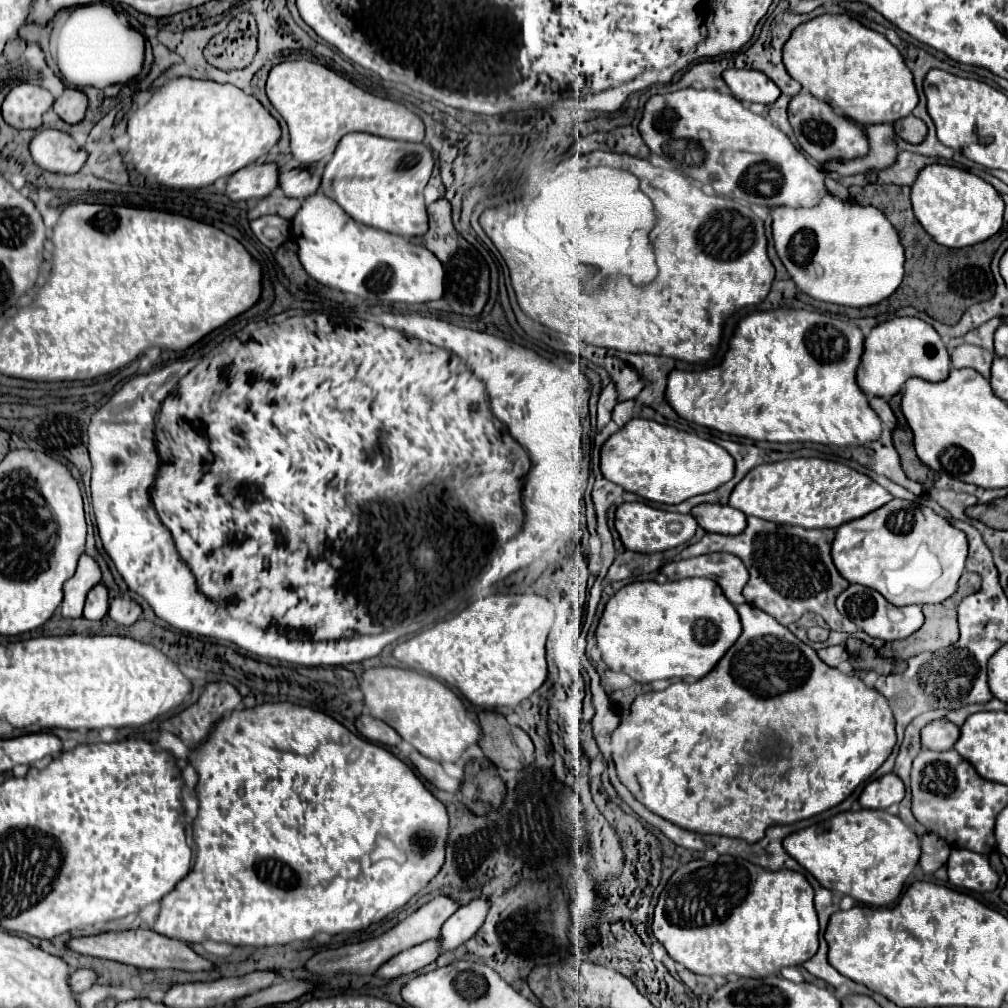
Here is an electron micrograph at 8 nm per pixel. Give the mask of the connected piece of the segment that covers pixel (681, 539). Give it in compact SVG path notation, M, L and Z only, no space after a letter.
M622 503L616 509L614 525L616 525L616 531L620 533L624 547L630 551L638 551L638 553L656 553L656 551L666 551L666 549L678 547L678 545L690 541L698 529L698 523L692 515L660 511L646 503Z

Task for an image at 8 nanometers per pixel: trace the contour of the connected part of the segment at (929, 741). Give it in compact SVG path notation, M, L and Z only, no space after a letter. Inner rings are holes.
M936 719L920 731L920 741L922 741L924 749L948 751L956 743L958 735L960 735L960 729L954 723L946 721L946 719Z

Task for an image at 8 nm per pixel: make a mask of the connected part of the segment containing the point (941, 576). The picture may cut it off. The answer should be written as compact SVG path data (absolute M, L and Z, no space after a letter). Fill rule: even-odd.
M892 499L862 519L836 529L832 559L848 583L876 589L892 605L946 601L958 585L968 555L966 535L916 501Z

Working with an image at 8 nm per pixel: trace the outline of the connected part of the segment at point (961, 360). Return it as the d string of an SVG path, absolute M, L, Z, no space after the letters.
M958 345L950 353L950 359L952 359L952 367L956 367L956 369L972 367L982 377L990 379L990 365L992 365L994 353L990 353L990 351L982 349L982 347L976 347L976 345Z

